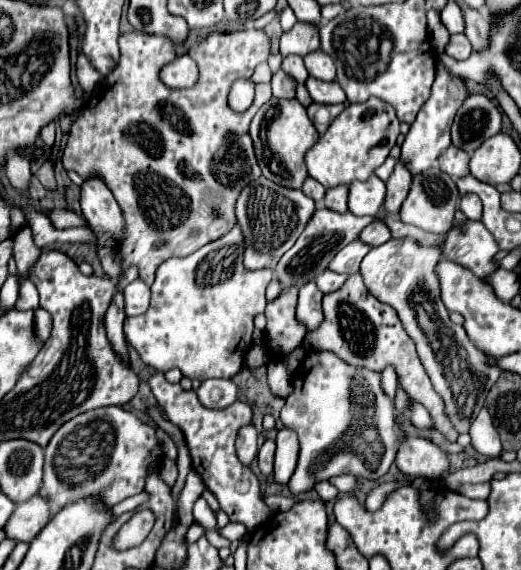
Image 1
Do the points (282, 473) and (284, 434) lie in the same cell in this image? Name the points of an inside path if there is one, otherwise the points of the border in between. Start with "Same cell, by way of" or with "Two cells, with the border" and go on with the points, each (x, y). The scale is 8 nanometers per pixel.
Same cell, by way of (285, 454)

